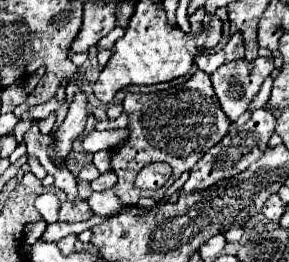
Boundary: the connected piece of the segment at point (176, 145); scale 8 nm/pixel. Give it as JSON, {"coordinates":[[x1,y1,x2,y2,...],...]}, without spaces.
{"coordinates":[[197,70,191,76,191,88,175,90,175,92,153,92,153,94,139,94,139,92,129,92,123,100,123,112,129,116,129,126,127,126,127,140,121,142,119,146,111,148,111,166,117,174,117,184,115,184,115,196,125,204,137,204,137,200,143,196,139,188,135,188,133,180,135,174,143,164,149,162,169,162,173,168,171,180,163,186,167,186,177,180,183,172,191,170,197,160,211,148,215,146,229,130,227,116,223,114,219,100,215,98,211,80,205,72]]}

